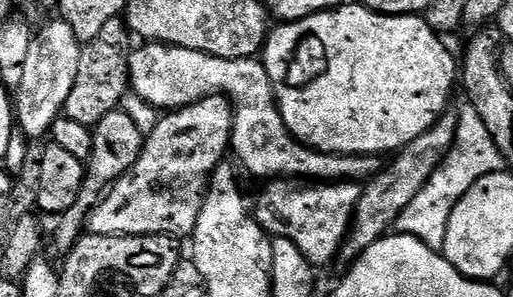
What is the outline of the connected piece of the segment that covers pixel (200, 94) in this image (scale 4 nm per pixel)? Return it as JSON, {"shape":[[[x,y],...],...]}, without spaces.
{"shape":[[[142,44],[130,55],[130,90],[162,112],[177,112],[213,94],[229,98],[234,108],[234,130],[230,133],[233,157],[261,180],[317,180],[333,184],[369,180],[380,169],[379,159],[368,154],[322,154],[297,142],[280,116],[272,80],[268,80],[268,72],[257,57],[217,58],[179,46]]]}

